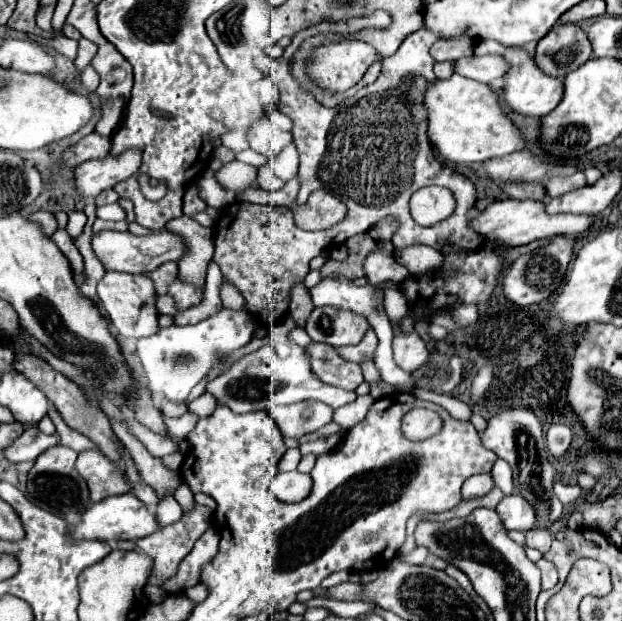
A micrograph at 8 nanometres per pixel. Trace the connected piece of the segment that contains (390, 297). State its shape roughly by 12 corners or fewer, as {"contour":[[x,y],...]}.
{"contour":[[386,282],[384,307],[392,322],[409,310],[405,296]]}

